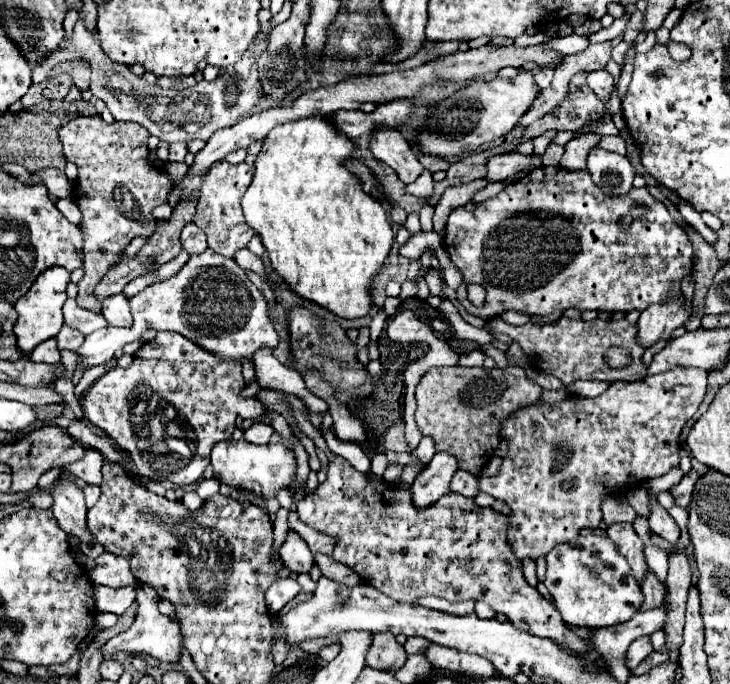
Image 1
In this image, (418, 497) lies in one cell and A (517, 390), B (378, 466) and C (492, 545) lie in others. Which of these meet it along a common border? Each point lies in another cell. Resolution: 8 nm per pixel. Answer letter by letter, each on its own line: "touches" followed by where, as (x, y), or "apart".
A: touches (450, 455)
B: apart
C: touches (425, 507)

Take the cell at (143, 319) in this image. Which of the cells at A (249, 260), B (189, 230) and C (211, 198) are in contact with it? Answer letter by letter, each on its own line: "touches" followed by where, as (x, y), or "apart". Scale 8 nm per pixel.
A: touches (238, 264)
B: touches (199, 252)
C: touches (219, 253)

